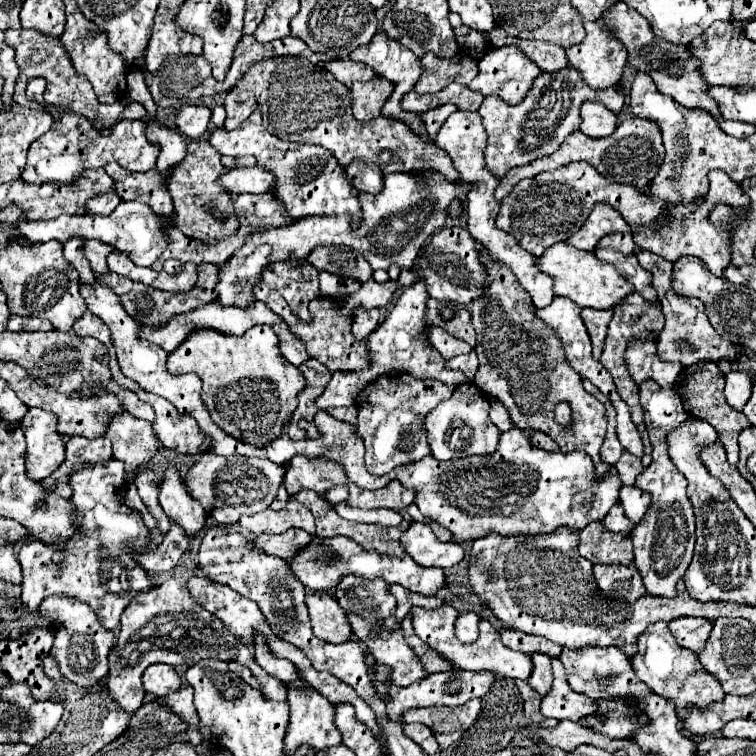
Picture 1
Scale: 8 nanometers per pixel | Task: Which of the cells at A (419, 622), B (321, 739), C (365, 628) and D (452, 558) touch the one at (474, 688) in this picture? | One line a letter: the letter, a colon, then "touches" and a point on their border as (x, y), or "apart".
A: touches (474, 670)
B: apart
C: touches (399, 685)
D: apart

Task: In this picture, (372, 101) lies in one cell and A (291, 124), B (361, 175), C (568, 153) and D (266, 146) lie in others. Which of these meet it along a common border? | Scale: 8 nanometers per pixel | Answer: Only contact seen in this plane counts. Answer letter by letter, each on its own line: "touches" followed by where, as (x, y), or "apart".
A: touches (352, 111)
B: apart
C: apart
D: apart

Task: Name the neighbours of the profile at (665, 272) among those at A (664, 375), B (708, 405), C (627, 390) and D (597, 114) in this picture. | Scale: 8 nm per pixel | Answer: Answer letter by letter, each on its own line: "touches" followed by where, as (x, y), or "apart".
A: touches (663, 360)
B: touches (700, 361)
C: touches (663, 324)
D: apart

